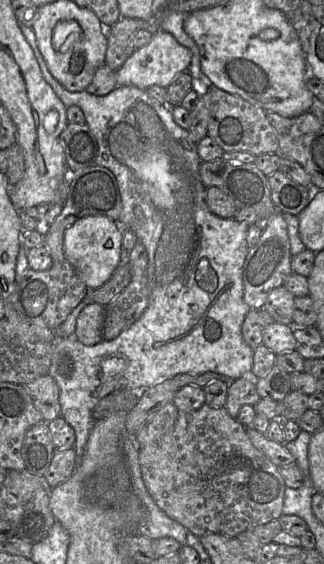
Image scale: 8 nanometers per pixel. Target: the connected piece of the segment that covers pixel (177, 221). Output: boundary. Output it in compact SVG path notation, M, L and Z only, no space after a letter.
M20 24L21 30L32 47L37 62L42 71L46 82L51 86L55 94L60 98L66 107L78 106L85 115L86 124L94 134L98 143L97 165L109 169L116 177L121 200L122 211L120 218L116 222L118 228L123 232L131 230L138 238L138 242L142 243L148 254L148 265L146 275L150 284L149 304L142 316L133 323L129 328L123 330L117 337L111 340L102 340L101 342L86 346L75 337L75 328L77 318L80 312L86 307L85 298L72 310L64 322L54 329L55 338L53 339L51 365L49 375L55 380L59 387L60 413L65 421L74 429L76 440L74 450L76 452L76 465L85 453L86 445L90 432L95 425L95 419L92 411L98 402L106 395L119 390L136 390L144 391L144 389L172 379L174 376L182 373L187 374L203 374L207 372L215 372L225 377L235 380L241 377L250 376L253 368L254 349L252 349L243 339L242 324L248 312L251 310L249 305L244 301L244 284L243 284L243 265L249 252L246 236L249 224L239 222L233 218L220 218L213 214L206 204L206 187L203 185L199 175L199 167L202 163L198 153L197 144L194 144L189 137L188 129L183 129L177 125L173 119L172 108L159 105L151 99L146 90L135 86L118 86L114 91L105 96L96 96L87 90L81 92L71 92L67 90L59 81L57 81L50 73L47 64L40 52L37 44L36 35L32 27Z

